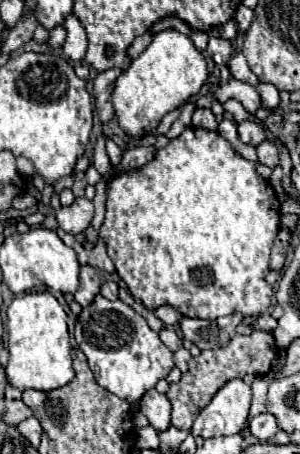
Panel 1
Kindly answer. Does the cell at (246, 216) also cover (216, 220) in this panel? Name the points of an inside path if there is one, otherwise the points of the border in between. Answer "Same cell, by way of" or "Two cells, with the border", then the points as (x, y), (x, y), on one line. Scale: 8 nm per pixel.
Same cell, by way of (233, 226)

